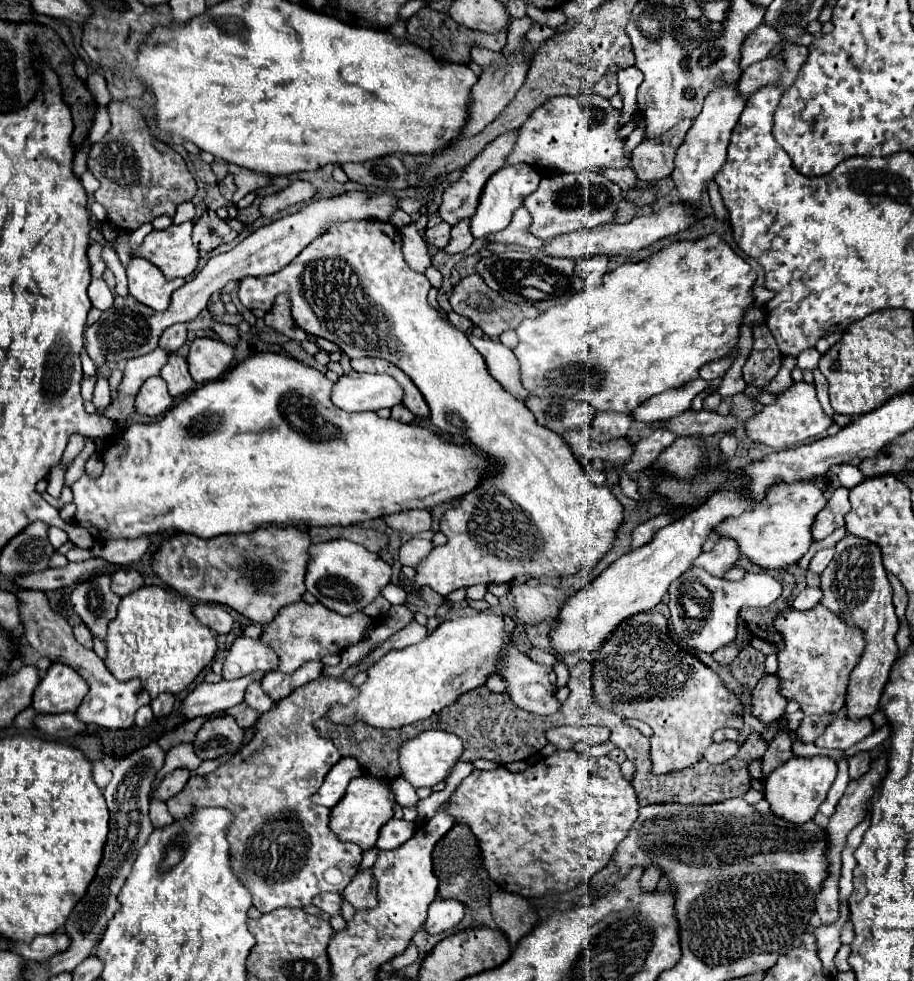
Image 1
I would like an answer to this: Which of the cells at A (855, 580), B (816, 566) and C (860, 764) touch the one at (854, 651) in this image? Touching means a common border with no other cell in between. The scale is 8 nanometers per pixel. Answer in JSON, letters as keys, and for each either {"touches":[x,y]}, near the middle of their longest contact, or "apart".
{"A":{"touches":[863,647]},"B":"apart","C":"apart"}

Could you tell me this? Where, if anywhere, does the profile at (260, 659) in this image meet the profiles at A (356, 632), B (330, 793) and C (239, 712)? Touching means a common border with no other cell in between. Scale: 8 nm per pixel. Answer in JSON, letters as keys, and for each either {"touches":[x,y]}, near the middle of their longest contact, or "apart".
{"A":{"touches":[273,650]},"B":"apart","C":"apart"}

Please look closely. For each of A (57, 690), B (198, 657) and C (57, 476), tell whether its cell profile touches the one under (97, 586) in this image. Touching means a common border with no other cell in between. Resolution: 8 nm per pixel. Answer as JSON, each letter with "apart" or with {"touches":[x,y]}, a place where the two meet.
{"A":"apart","B":{"touches":[111,619]},"C":"apart"}

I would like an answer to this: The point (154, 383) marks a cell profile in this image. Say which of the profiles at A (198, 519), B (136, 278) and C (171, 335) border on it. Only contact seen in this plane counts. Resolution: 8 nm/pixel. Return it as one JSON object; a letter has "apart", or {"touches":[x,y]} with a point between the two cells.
{"A":{"touches":[168,410]},"B":"apart","C":"apart"}

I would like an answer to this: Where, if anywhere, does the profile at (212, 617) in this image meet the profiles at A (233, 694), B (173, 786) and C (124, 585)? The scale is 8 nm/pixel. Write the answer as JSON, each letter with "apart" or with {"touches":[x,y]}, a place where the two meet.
{"A":"apart","B":"apart","C":"apart"}

